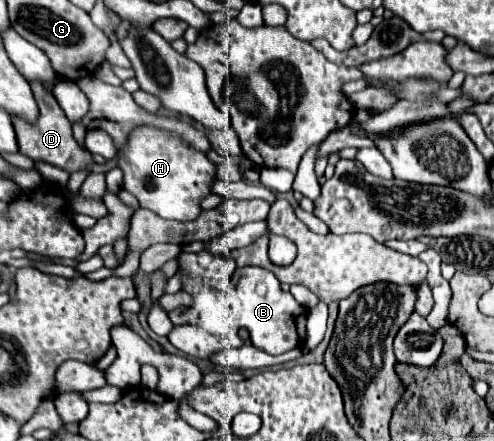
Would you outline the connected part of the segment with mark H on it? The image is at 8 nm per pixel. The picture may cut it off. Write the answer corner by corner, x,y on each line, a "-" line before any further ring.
138,127
118,151
118,157
118,165
124,171
124,189
138,199
140,207
174,221
192,221
200,215
200,199
210,193
210,183
216,179
216,165
202,151
186,147
178,135
154,127

